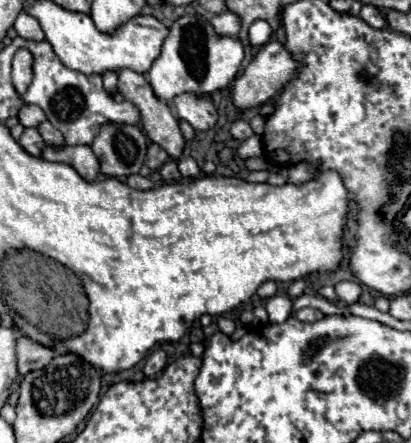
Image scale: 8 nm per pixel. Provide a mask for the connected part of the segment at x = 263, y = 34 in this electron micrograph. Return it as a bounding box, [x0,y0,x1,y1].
[250,20,272,46]

